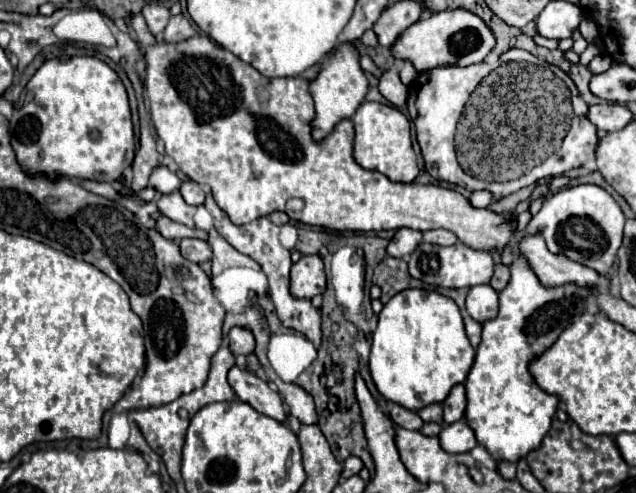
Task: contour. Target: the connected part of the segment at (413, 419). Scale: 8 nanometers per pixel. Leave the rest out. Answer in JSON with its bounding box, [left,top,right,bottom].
[390,405,424,431]

